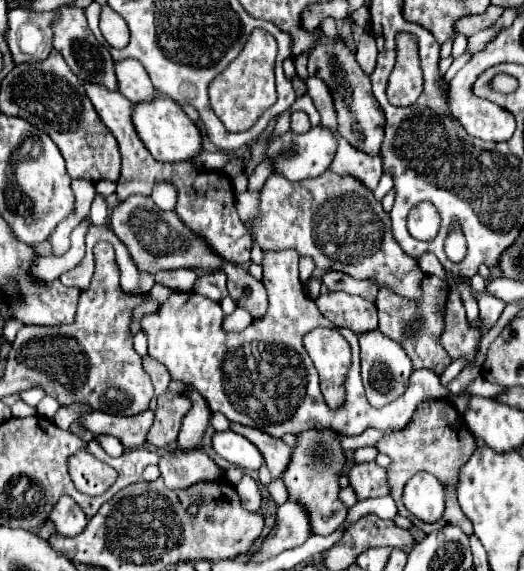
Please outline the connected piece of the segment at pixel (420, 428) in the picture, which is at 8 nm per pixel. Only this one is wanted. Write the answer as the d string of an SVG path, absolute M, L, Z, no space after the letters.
M426 400L418 406L418 410L412 416L410 426L400 434L390 434L384 440L376 444L376 448L382 454L388 454L392 458L392 464L388 466L388 480L392 488L392 498L396 500L398 514L410 518L416 528L424 530L426 534L438 530L438 524L426 524L420 518L414 518L402 502L404 484L416 474L416 472L432 472L438 474L438 480L444 486L456 486L456 476L460 474L460 468L470 460L472 452L476 450L476 442L464 424L464 420L458 416L456 408L448 400Z

